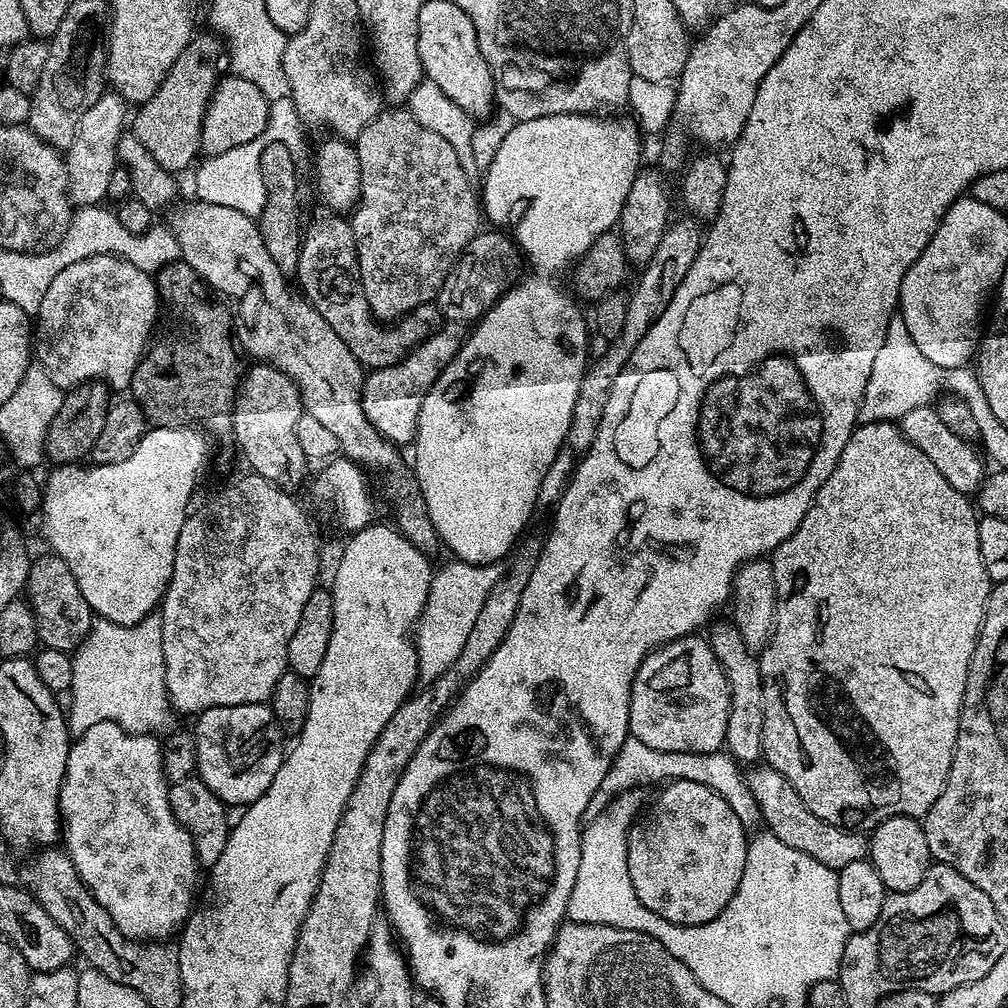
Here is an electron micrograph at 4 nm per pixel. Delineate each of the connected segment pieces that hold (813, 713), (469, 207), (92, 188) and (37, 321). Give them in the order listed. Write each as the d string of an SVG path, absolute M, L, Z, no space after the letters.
M883 420L860 424L850 434L838 466L818 490L806 518L771 553L770 563L776 583L776 629L767 647L759 655L760 673L764 679L764 754L767 767L778 770L798 790L802 802L818 818L839 828L872 830L883 820L895 816L922 818L938 802L948 781L950 766L960 733L960 711L968 685L970 662L984 624L984 611L994 581L988 577L978 542L980 520L977 509L965 493L954 490L946 478L900 433L895 423Z
M403 107L381 111L356 137L354 147L362 170L362 190L350 223L356 235L360 281L373 316L381 322L395 322L419 304L435 301L439 292L441 295L465 246L481 231L482 200L477 189L472 189L474 181L466 178L454 146L434 130L426 130Z
M108 90L98 98L98 102L94 102L94 106L90 106L90 110L86 110L86 114L82 114L74 142L70 142L66 150L68 190L73 205L100 204L107 197L110 174L114 174L118 166L116 143L126 131L124 115L128 111L129 105L115 92Z
M91 256L82 258L82 262L74 262L74 266L66 266L66 270L54 274L54 278L47 281L43 288L44 293L40 296L40 309L37 310L36 316L34 312L34 356L39 367L43 368L45 374L50 378L50 382L54 382L57 390L77 389L89 381L103 381L112 390L127 389L132 383L134 370L140 365L140 361L153 339L152 327L155 326L156 319L160 316L160 308L162 312L162 301L159 292L156 291L155 279L149 273L138 270L138 266L126 262L120 256Z

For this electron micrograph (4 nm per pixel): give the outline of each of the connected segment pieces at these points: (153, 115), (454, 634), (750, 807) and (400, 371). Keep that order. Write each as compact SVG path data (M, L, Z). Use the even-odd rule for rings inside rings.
M214 34L207 35L193 35L182 54L174 58L174 66L170 66L162 86L146 103L135 109L136 121L130 124L131 131L136 133L138 142L142 142L154 162L173 174L181 174L193 163L192 168L197 163L196 155L202 152L202 122L218 83L216 59L222 56L220 38Z
M453 559L452 564L444 564L435 569L432 586L424 613L420 615L414 629L416 653L420 659L419 679L431 682L438 679L462 654L470 630L474 630L474 618L502 577L500 564L468 564L464 560Z
M631 738L625 740L618 754L608 767L606 778L602 780L602 786L592 799L592 808L596 810L607 809L608 805L624 792L631 788L647 789L648 784L663 786L673 780L685 780L686 782L698 782L698 786L706 786L714 790L738 814L738 818L745 826L752 827L761 823L758 802L754 802L754 794L750 786L744 781L744 772L741 765L727 751L718 752L659 752L650 750L646 742L638 742Z
M444 326L426 342L409 352L408 357L394 366L369 371L364 377L362 406L366 418L383 436L397 446L411 445L416 439L416 427L422 410L422 402L434 382L446 370L446 366L458 354L464 344L466 332L460 326Z

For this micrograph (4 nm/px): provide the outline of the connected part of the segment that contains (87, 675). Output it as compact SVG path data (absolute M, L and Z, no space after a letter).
M153 614L147 616L145 620L139 620L137 624L115 624L109 620L97 619L93 623L90 634L81 642L79 648L76 649L72 656L71 696L72 701L66 704L66 719L68 721L68 727L73 733L79 734L90 730L90 726L98 726L98 722L102 722L103 720L114 722L129 734L157 734L156 732L162 731L171 722L172 716L174 717L174 709L172 701L168 698L168 687L166 686L166 662L162 654L162 622L160 621L159 615Z

